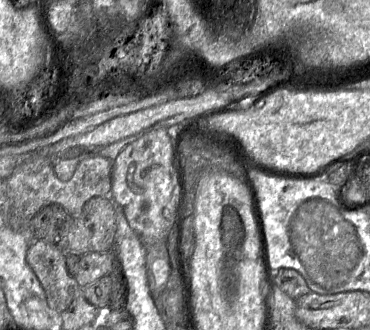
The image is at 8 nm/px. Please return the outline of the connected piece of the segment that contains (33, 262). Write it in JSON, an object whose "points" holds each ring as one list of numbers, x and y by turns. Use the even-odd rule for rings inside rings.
{"points":[[33,240,26,262,39,280,48,305,58,313,65,311,78,296,81,287,66,267,66,252,43,240]]}

